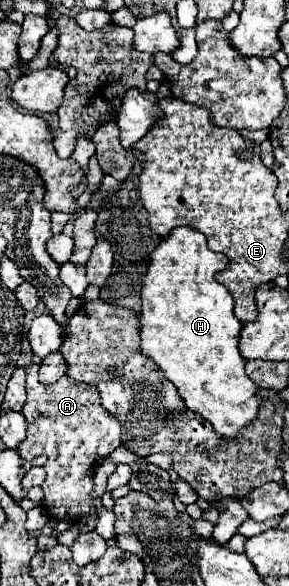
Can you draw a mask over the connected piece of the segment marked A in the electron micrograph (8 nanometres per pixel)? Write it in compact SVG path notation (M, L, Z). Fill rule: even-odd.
M34 363L26 367L26 391L28 399L22 413L28 421L28 437L18 447L18 453L28 461L46 453L48 477L42 483L44 509L52 519L74 525L80 521L80 515L96 509L90 495L94 469L98 459L120 447L120 423L100 405L96 387L74 381L68 375L52 385L42 385L38 381L38 365Z

